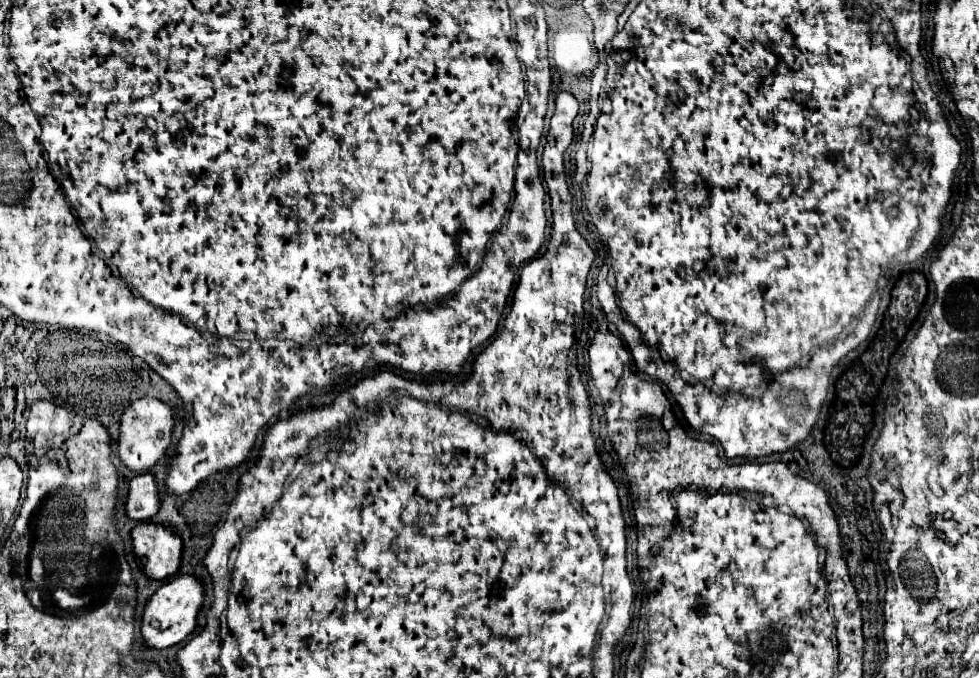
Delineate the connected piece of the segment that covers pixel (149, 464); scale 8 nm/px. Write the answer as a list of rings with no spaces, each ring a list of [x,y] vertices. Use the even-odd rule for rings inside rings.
[[[142,397],[134,401],[122,415],[120,423],[120,459],[128,469],[146,473],[152,469],[172,445],[172,431],[174,431],[174,417],[166,403],[156,397]]]

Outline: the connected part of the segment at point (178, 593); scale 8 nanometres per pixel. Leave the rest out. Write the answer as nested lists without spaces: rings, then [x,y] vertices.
[[[190,573],[176,575],[166,585],[162,585],[146,603],[142,615],[142,637],[148,647],[166,649],[182,639],[186,639],[196,629],[196,617],[204,603],[204,583]]]

